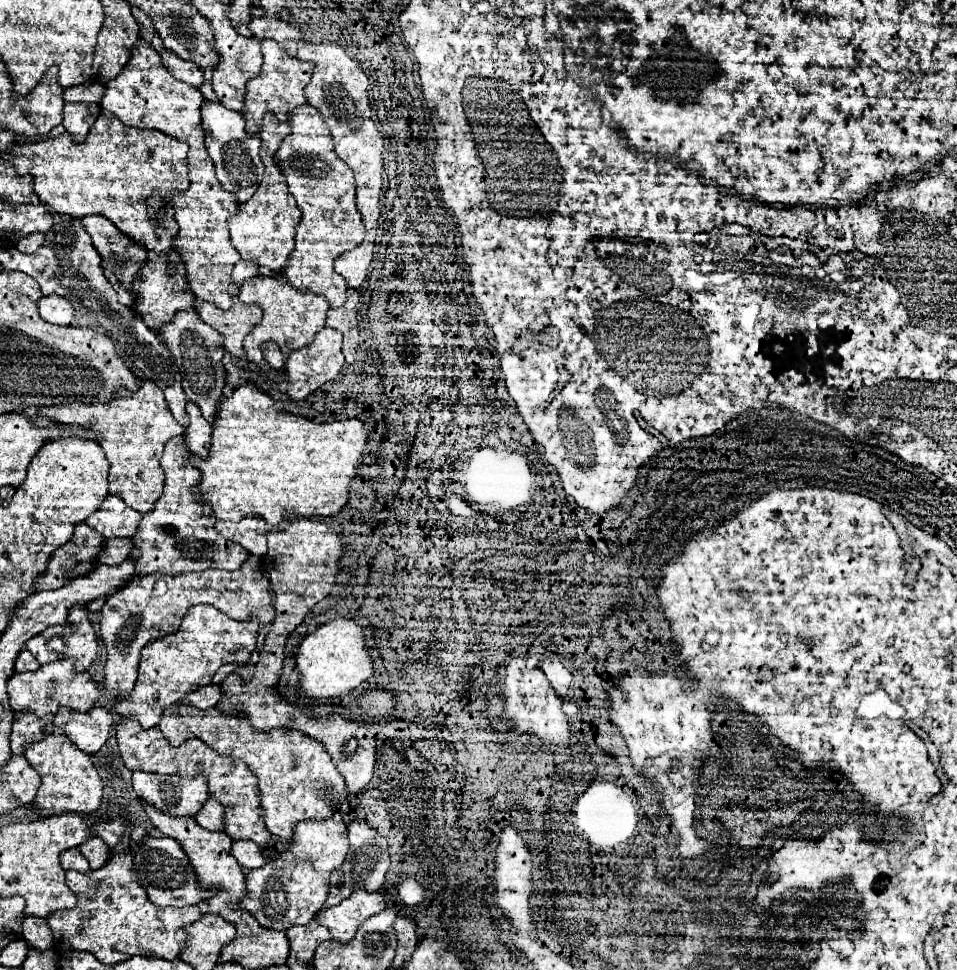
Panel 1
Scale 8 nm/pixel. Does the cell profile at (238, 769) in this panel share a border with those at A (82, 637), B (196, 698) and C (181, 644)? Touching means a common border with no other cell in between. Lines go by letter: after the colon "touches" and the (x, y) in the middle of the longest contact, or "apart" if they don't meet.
A: apart
B: apart
C: touches (137, 723)

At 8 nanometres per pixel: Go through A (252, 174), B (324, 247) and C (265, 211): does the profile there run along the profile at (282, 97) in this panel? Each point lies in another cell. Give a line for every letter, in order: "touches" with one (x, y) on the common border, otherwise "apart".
A: touches (245, 125)
B: touches (296, 108)
C: touches (262, 120)

